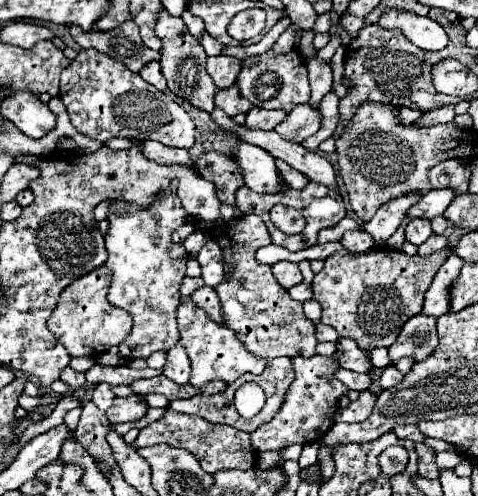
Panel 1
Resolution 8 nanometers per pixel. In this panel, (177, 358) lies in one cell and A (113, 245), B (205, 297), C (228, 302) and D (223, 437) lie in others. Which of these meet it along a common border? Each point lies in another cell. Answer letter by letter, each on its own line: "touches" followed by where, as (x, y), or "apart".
A: touches (172, 345)
B: apart
C: apart
D: apart

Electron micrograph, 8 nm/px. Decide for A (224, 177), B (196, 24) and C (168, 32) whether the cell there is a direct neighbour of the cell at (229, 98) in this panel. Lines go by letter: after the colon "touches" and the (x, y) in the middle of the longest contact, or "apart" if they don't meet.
A: apart
B: apart
C: touches (214, 98)

